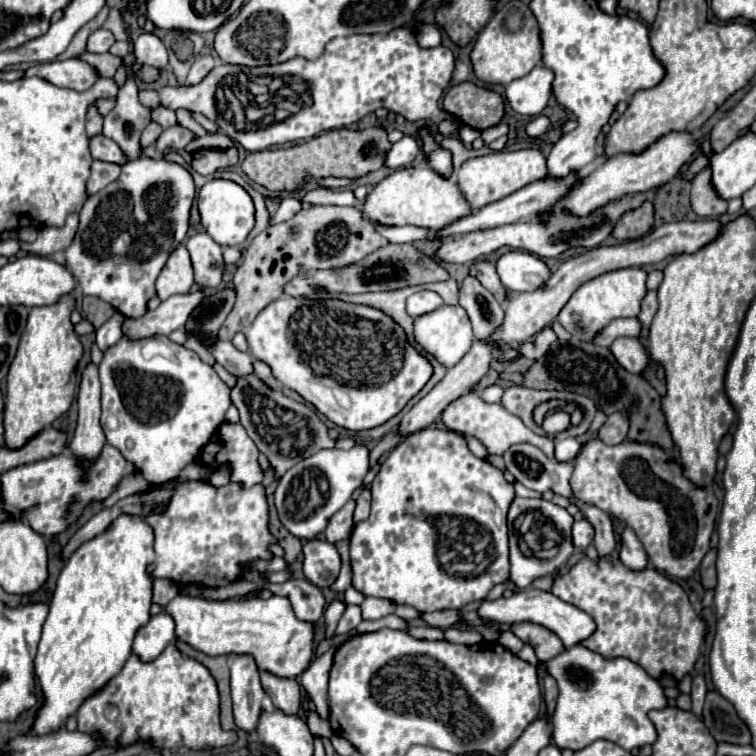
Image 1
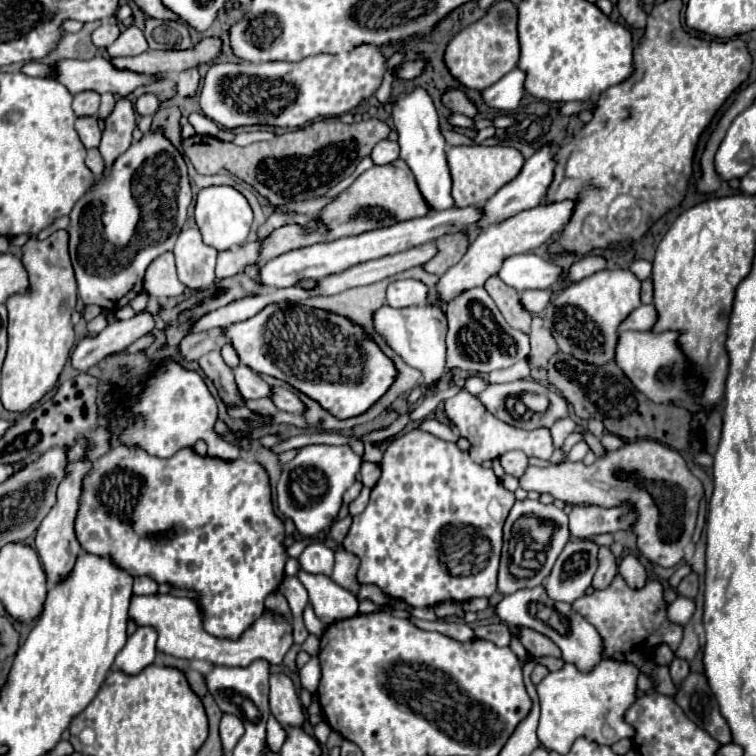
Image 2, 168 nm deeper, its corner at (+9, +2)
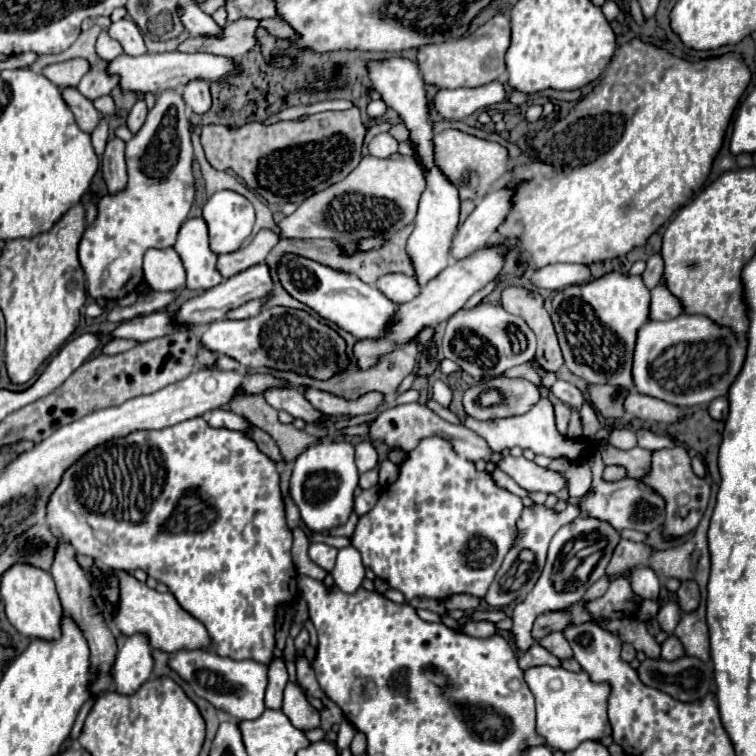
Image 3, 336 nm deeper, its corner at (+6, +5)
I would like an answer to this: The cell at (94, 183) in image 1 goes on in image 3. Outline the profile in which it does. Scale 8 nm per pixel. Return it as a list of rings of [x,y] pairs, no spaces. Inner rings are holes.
[[[102,120],[102,122],[98,124],[98,128],[92,132],[92,144],[94,144],[96,154],[102,154],[102,152],[104,152],[106,140],[108,140],[108,122]]]

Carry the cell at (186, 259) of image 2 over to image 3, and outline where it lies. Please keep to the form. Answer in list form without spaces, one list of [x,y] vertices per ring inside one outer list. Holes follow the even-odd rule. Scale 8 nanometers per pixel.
[[[188,218],[180,226],[174,250],[186,268],[186,288],[208,290],[224,280],[216,270],[216,254],[208,246],[204,218]]]

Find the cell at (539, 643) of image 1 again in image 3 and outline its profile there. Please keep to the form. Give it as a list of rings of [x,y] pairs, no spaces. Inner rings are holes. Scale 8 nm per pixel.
[[[552,632],[552,634],[548,634],[546,638],[540,640],[540,644],[542,644],[546,650],[550,650],[554,656],[558,656],[560,660],[572,658],[572,648],[570,648],[570,644],[568,644],[568,640],[564,638],[562,632]]]

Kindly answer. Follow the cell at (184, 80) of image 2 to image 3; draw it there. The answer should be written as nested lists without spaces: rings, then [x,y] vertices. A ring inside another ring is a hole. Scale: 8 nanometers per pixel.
[[[192,80],[182,88],[182,96],[186,106],[190,108],[190,112],[194,114],[206,114],[212,106],[212,98],[210,98],[210,84],[206,80]]]

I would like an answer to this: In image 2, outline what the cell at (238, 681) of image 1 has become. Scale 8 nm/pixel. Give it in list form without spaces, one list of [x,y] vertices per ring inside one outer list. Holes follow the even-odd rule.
[[[225,713],[223,719],[221,719],[221,729],[219,731],[221,731],[223,749],[225,749],[225,753],[229,753],[229,751],[233,751],[233,747],[237,745],[237,741],[241,739],[245,729],[243,729],[243,721],[239,717],[233,717],[233,715]]]

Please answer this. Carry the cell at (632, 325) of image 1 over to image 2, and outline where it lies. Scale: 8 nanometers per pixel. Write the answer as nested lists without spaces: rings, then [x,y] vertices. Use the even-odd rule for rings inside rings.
[[[653,305],[637,307],[621,325],[619,331],[649,331],[657,321],[657,311]]]

